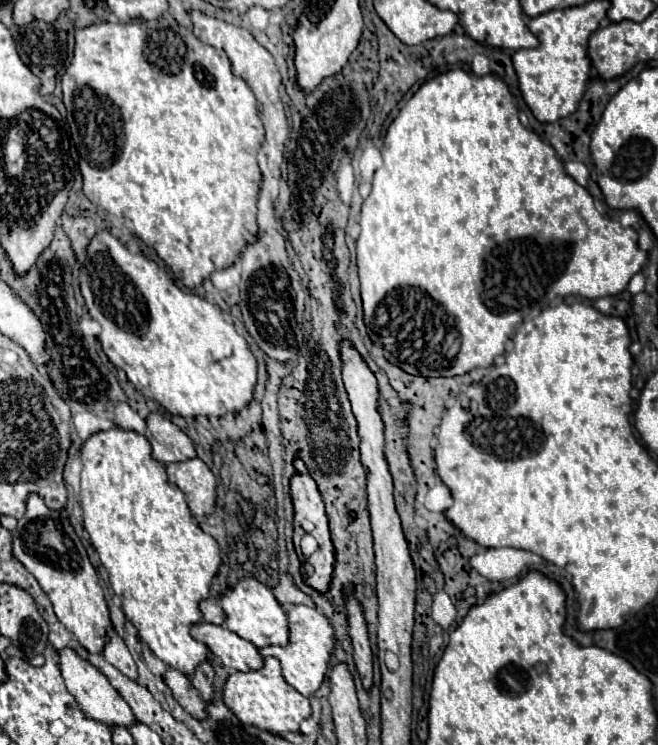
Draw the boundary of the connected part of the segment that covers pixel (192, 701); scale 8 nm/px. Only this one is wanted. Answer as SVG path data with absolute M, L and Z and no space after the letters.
M168 669L166 685L172 689L174 699L182 705L182 709L190 711L190 715L194 715L196 719L206 719L206 703L202 701L202 697L192 687L192 683L186 675L182 675L176 669Z

